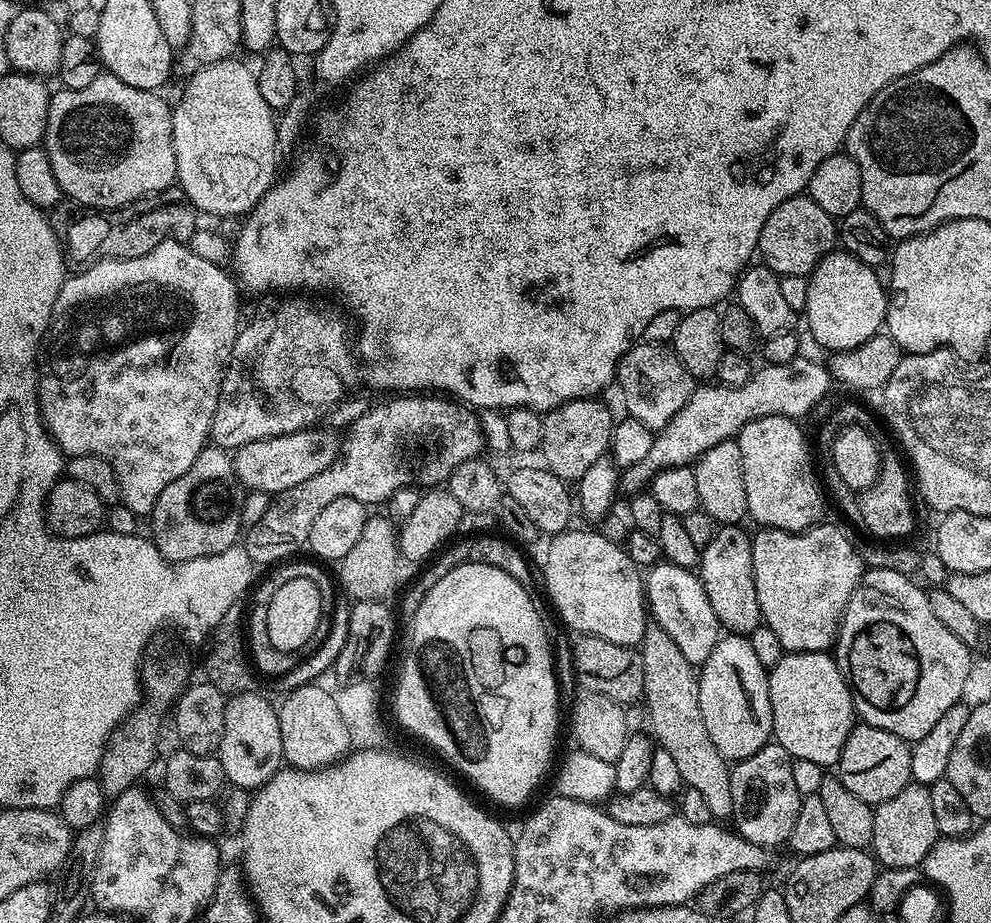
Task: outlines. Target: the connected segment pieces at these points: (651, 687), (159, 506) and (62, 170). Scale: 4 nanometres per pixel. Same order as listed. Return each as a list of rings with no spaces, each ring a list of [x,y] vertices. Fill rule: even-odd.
[[[649,623],[644,630],[644,636],[638,645],[638,651],[642,658],[642,674],[644,675],[643,703],[648,703],[648,720],[652,723],[650,729],[655,743],[666,750],[666,754],[672,755],[678,766],[678,774],[682,774],[687,787],[698,790],[702,798],[710,805],[710,812],[714,818],[731,817],[732,795],[730,794],[730,778],[732,768],[729,761],[722,754],[718,754],[718,746],[710,742],[710,734],[706,731],[706,722],[702,722],[702,706],[698,706],[698,686],[700,677],[697,669],[690,662],[686,662],[682,650],[678,650],[674,638],[663,629],[660,623]]]
[[[205,446],[194,458],[194,466],[182,474],[182,478],[174,478],[162,494],[158,494],[158,502],[150,513],[152,532],[150,539],[165,560],[173,564],[181,564],[194,558],[206,558],[222,554],[222,550],[233,547],[242,536],[242,502],[245,493],[236,479],[236,465],[233,457],[223,448]]]
[[[107,70],[101,71],[90,86],[82,86],[82,90],[61,87],[59,91],[53,91],[48,101],[42,147],[48,155],[50,170],[58,180],[61,193],[69,201],[85,208],[111,210],[123,208],[125,204],[132,204],[143,196],[161,192],[163,188],[173,187],[177,183],[174,142],[171,138],[173,109],[160,94],[126,86],[126,82]]]

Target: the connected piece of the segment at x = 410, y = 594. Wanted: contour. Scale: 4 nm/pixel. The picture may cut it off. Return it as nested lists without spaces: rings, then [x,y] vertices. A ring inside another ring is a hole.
[[[472,534],[464,538],[461,544],[453,543],[451,546],[445,547],[427,565],[429,568],[425,572],[423,569],[412,583],[403,589],[404,601],[400,604],[401,613],[399,612],[399,615],[401,617],[404,615],[404,620],[410,622],[414,618],[418,606],[422,606],[422,598],[426,598],[426,594],[434,586],[434,582],[442,582],[442,578],[446,578],[446,574],[450,574],[450,570],[454,570],[460,564],[485,564],[494,566],[498,570],[506,570],[506,574],[510,574],[510,578],[514,578],[514,582],[518,582],[518,586],[529,590],[535,589],[534,586],[538,584],[538,580],[537,577],[536,580],[532,577],[532,568],[528,565],[528,560],[520,553],[523,551],[511,539],[505,538],[503,535],[500,535],[501,537],[492,535],[496,534]]]

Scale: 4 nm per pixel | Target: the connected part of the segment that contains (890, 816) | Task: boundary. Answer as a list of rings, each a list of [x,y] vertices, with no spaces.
[[[926,784],[906,785],[894,798],[875,805],[874,838],[871,855],[884,868],[920,868],[930,850],[941,839],[930,803],[930,790]]]

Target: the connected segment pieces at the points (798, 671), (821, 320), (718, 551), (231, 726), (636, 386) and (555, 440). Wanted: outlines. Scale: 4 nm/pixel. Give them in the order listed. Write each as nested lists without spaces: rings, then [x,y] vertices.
[[[790,652],[768,674],[772,735],[793,760],[839,765],[842,748],[854,727],[852,690],[837,661],[828,652]]]
[[[833,250],[821,258],[808,276],[808,293],[804,312],[808,316],[808,332],[829,353],[862,346],[885,327],[888,319],[889,293],[875,278],[869,264],[858,262],[849,252]]]
[[[724,526],[716,533],[716,537],[705,546],[700,554],[698,575],[706,590],[706,598],[710,598],[710,606],[714,614],[718,614],[718,622],[725,633],[751,637],[755,628],[761,627],[762,617],[758,590],[754,586],[754,562],[752,561],[752,536],[743,532],[740,526]]]
[[[256,690],[233,695],[225,706],[225,733],[218,755],[222,762],[224,779],[236,788],[261,788],[285,763],[282,750],[280,714],[275,703],[271,704]]]
[[[637,342],[616,367],[615,383],[620,384],[620,396],[624,399],[624,412],[647,428],[659,430],[667,426],[670,418],[686,406],[694,391],[694,377],[682,366],[671,347],[662,344]]]
[[[596,398],[587,400],[571,400],[569,404],[563,404],[560,408],[555,408],[553,412],[544,416],[544,425],[542,426],[542,442],[539,451],[544,452],[543,463],[554,473],[559,480],[565,482],[578,482],[598,458],[602,458],[609,451],[612,442],[612,430],[614,427],[614,415],[601,401]]]

